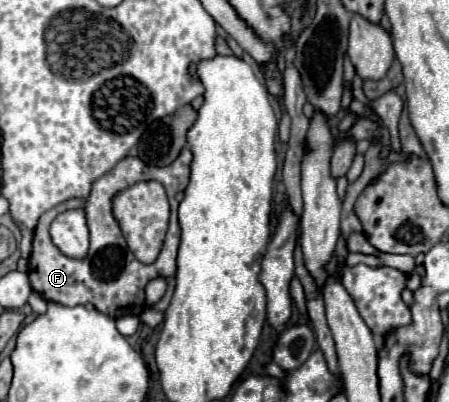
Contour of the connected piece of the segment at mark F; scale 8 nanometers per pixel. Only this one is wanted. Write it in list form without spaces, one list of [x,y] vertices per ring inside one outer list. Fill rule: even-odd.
[[[184,147],[178,159],[168,165],[168,167],[150,167],[138,157],[126,157],[114,167],[114,171],[102,175],[100,179],[94,181],[90,195],[86,199],[74,197],[68,199],[50,211],[46,211],[34,229],[34,241],[32,241],[32,253],[30,253],[30,265],[28,265],[28,277],[32,283],[32,289],[38,291],[46,301],[56,301],[62,305],[86,305],[94,303],[94,307],[110,317],[122,317],[122,315],[140,315],[144,309],[144,285],[150,279],[156,277],[172,277],[176,273],[176,251],[180,243],[180,227],[178,227],[178,217],[176,217],[176,193],[182,191],[188,185],[188,175],[190,175],[190,161],[192,153]],[[143,180],[160,181],[166,187],[170,205],[172,205],[172,215],[170,215],[170,229],[164,239],[164,249],[160,251],[158,259],[152,265],[138,263],[138,259],[132,255],[132,251],[126,247],[126,241],[122,237],[122,231],[112,217],[112,197],[130,187],[132,183]],[[68,209],[84,209],[88,227],[90,227],[90,253],[84,259],[74,259],[64,255],[50,239],[50,223],[56,219],[56,215],[68,211]]]

